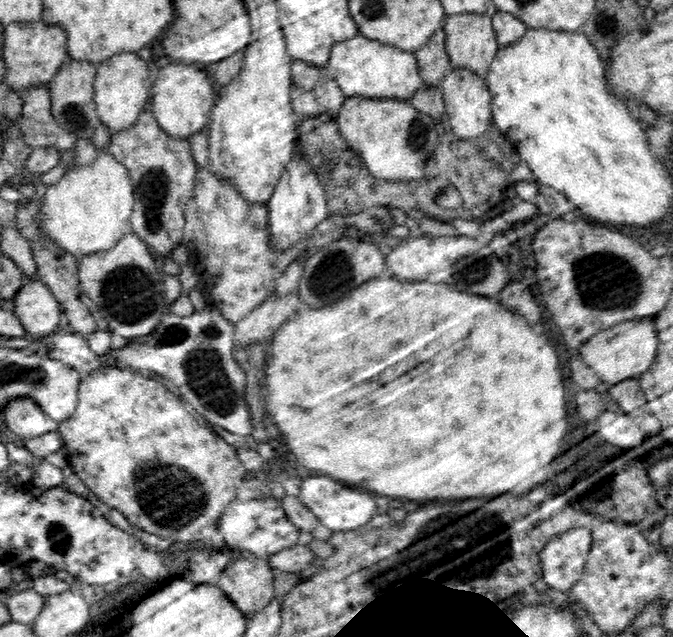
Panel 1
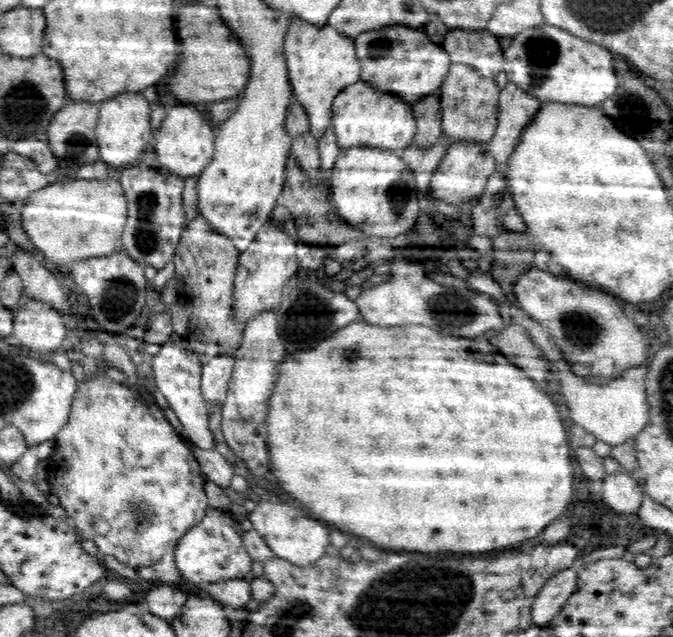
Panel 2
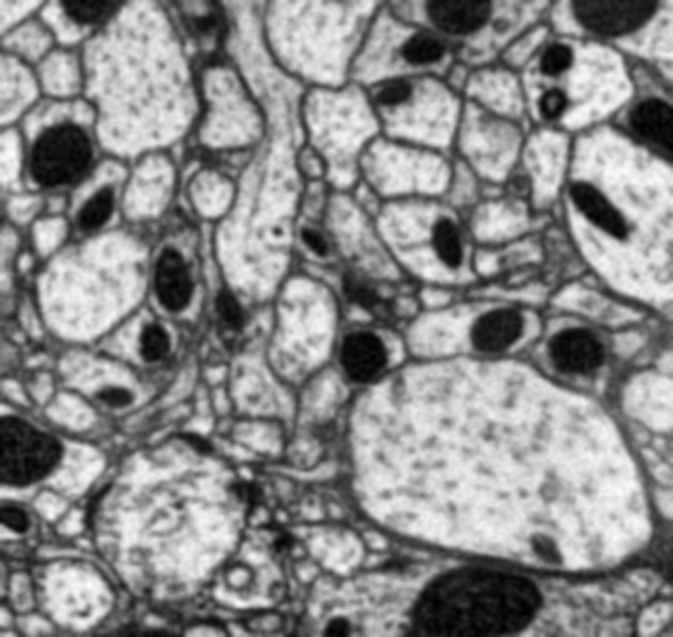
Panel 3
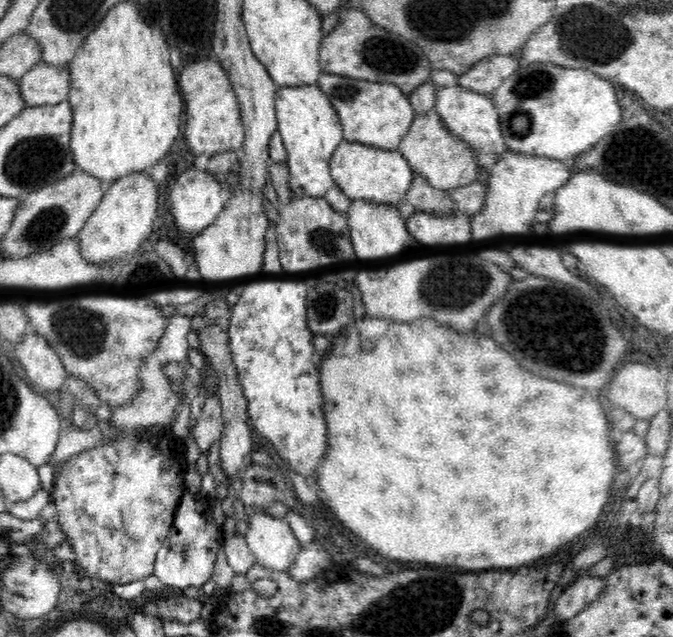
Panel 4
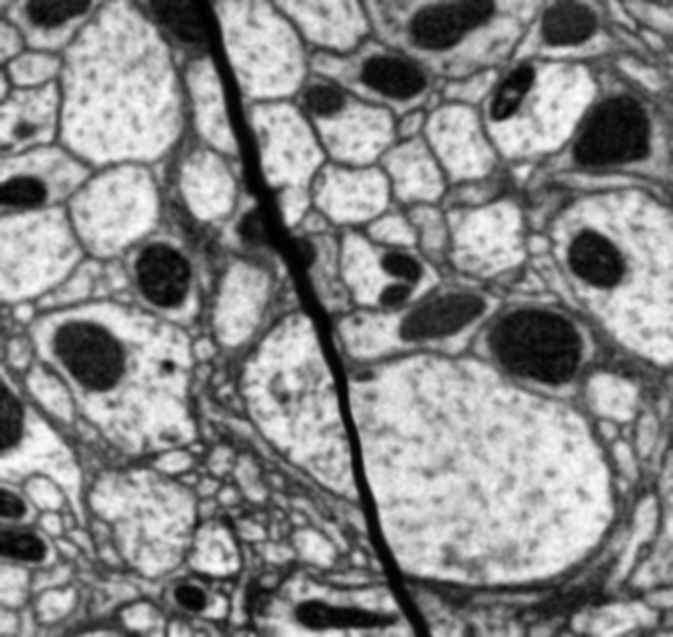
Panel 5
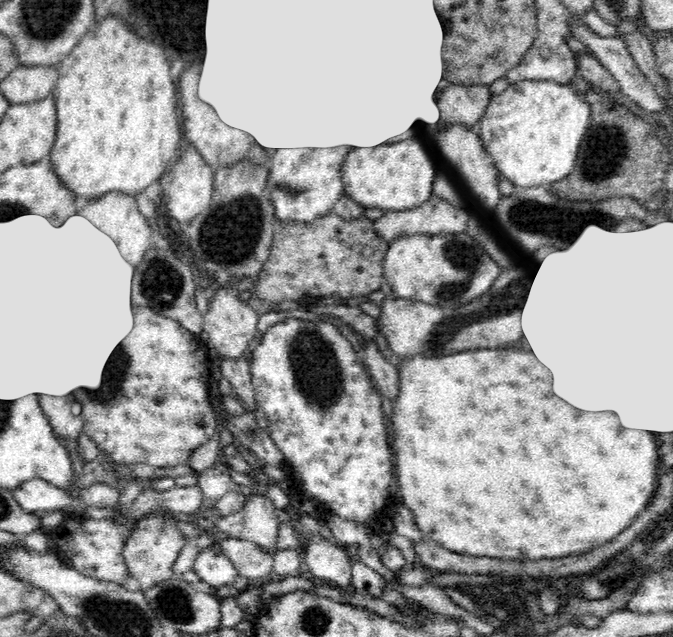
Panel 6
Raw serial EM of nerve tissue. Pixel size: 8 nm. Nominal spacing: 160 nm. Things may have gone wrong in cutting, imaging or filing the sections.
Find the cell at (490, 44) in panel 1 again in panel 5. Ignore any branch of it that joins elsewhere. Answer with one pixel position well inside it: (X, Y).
(417, 183)

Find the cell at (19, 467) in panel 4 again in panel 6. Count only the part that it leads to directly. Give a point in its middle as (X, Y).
(37, 495)

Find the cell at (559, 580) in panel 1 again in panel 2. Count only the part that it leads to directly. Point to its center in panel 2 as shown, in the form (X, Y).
(547, 606)

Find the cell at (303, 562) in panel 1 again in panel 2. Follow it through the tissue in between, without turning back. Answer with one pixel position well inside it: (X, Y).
(236, 594)

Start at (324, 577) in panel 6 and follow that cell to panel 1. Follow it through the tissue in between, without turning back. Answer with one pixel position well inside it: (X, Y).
(343, 510)

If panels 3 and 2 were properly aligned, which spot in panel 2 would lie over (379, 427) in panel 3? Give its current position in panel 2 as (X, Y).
(330, 406)

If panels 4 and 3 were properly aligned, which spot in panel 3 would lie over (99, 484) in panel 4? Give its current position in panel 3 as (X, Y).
(145, 519)

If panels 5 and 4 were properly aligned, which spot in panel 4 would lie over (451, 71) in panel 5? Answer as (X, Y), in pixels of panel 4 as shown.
(458, 70)

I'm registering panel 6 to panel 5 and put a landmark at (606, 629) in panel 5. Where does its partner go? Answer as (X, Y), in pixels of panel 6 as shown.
(632, 597)

